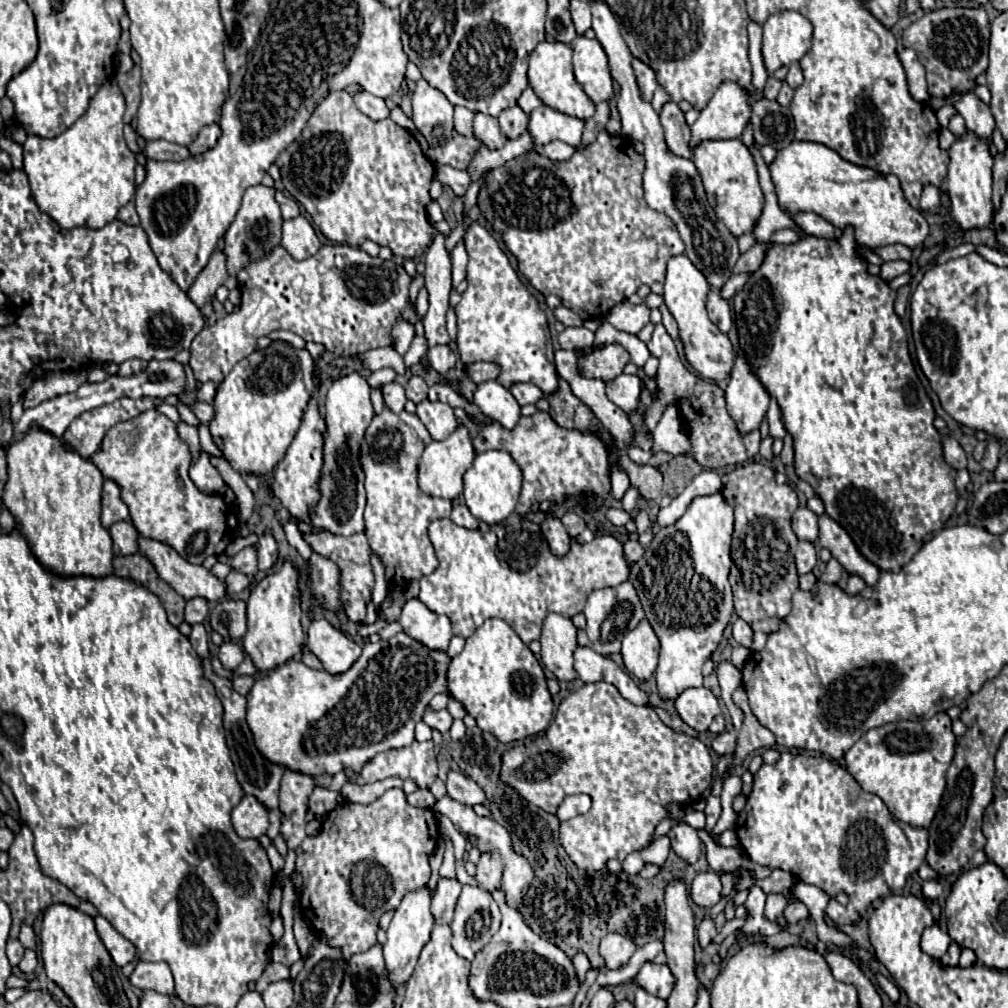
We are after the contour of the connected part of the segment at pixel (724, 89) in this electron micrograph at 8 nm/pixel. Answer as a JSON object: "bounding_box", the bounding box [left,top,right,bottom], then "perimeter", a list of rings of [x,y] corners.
{"bounding_box":[690,82,752,146],"perimeter":[[[722,82],[716,94],[710,98],[708,106],[700,112],[700,118],[692,126],[692,142],[690,146],[696,146],[700,140],[712,138],[740,138],[746,124],[750,122],[750,100],[752,100],[752,88],[742,88],[738,82]]]}

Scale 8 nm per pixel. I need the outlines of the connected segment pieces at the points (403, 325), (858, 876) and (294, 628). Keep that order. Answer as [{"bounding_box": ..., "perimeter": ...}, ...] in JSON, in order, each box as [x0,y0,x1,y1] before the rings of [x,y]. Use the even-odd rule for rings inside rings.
[{"bounding_box":[392,318,414,356],"perimeter":[[[398,318],[396,324],[392,326],[392,342],[394,342],[394,350],[404,356],[406,350],[410,348],[410,342],[414,338],[414,324],[408,322],[406,318]]]},{"bounding_box":[736,752,928,924],"perimeter":[[[782,752],[780,762],[776,764],[762,764],[754,774],[754,788],[744,810],[738,814],[736,826],[740,846],[752,862],[770,868],[778,866],[798,876],[802,882],[828,890],[832,896],[846,892],[846,904],[832,900],[826,908],[826,914],[836,924],[858,920],[860,912],[864,912],[870,902],[900,890],[920,868],[928,848],[928,828],[912,828],[894,818],[886,804],[878,796],[864,792],[846,768],[824,756],[802,756],[790,752]]]},{"bounding_box":[242,560,304,672],"perimeter":[[[286,560],[280,570],[268,574],[262,582],[252,588],[248,598],[248,632],[242,640],[244,652],[250,656],[258,672],[272,672],[280,664],[302,652],[304,630],[300,624],[300,592],[298,592],[298,572],[290,560]]]}]

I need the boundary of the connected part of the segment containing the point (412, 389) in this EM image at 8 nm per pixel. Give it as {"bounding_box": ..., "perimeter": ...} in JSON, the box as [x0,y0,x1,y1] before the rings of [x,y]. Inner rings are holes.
{"bounding_box":[406,376,428,402],"perimeter":[[[410,376],[408,380],[408,386],[406,386],[406,396],[412,400],[412,402],[422,402],[428,394],[428,384],[424,382],[422,376]]]}

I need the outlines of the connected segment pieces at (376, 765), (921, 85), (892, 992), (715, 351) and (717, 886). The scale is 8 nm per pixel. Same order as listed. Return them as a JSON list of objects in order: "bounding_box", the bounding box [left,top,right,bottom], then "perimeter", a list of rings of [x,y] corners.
[{"bounding_box":[348,742,438,788],"perimeter":[[[412,742],[400,750],[388,750],[388,754],[378,754],[360,774],[348,774],[350,780],[358,784],[384,780],[388,776],[398,776],[402,780],[416,780],[418,788],[430,788],[438,774],[434,742]]]},{"bounding_box":[900,48,930,102],"perimeter":[[[906,48],[900,52],[900,62],[906,70],[906,78],[908,78],[908,86],[910,86],[910,94],[916,102],[928,102],[930,94],[926,90],[926,76],[924,76],[924,66],[920,64],[920,60],[916,58],[916,52]]]},{"bounding_box":[878,976,900,1000],"perimeter":[[[878,976],[878,986],[880,986],[892,1000],[900,1000],[900,988],[898,988],[894,982],[890,982],[888,978]]]},{"bounding_box":[662,254,734,382],"perimeter":[[[678,254],[668,260],[662,298],[664,298],[664,304],[668,306],[670,314],[678,322],[680,340],[684,344],[686,358],[702,378],[722,382],[730,376],[730,370],[734,366],[734,350],[732,350],[728,336],[722,334],[718,330],[718,326],[714,326],[708,318],[708,312],[706,312],[708,292],[710,292],[710,284],[706,280],[706,276],[690,262],[690,258],[686,254]]]},{"bounding_box":[690,870,722,908],"perimeter":[[[706,870],[694,878],[690,886],[690,896],[698,906],[710,908],[716,902],[720,902],[720,890],[722,890],[722,884],[718,874],[712,870]]]}]

